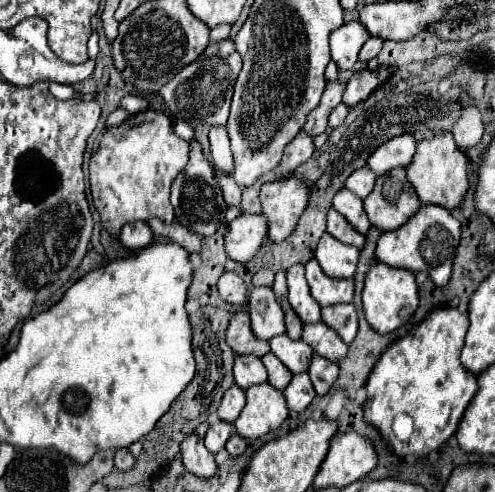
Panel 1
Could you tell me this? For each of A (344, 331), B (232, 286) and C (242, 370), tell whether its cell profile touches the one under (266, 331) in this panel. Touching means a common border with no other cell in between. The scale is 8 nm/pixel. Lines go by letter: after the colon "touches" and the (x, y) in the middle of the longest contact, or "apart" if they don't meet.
A: apart
B: touches (248, 296)
C: apart

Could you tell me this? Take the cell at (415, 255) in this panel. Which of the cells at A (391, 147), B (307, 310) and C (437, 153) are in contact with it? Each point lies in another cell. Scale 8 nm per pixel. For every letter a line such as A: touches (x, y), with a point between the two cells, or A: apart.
A: apart
B: apart
C: touches (439, 206)

